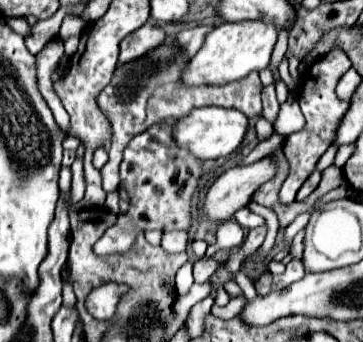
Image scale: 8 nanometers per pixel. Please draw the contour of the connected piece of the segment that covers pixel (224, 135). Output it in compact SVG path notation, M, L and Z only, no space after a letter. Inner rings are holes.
M199 107L193 109L189 115L175 121L173 139L179 147L185 147L193 157L205 159L219 159L235 151L247 131L247 117L237 109L223 109L223 107Z

